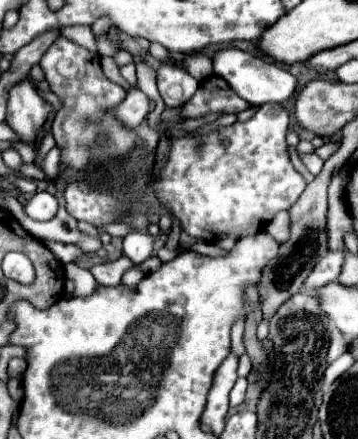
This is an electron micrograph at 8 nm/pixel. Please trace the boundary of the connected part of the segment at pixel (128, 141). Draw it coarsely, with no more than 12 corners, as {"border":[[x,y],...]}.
{"border":[[58,36],[40,66],[64,102],[52,122],[80,172],[136,146],[106,114],[126,90]]}

